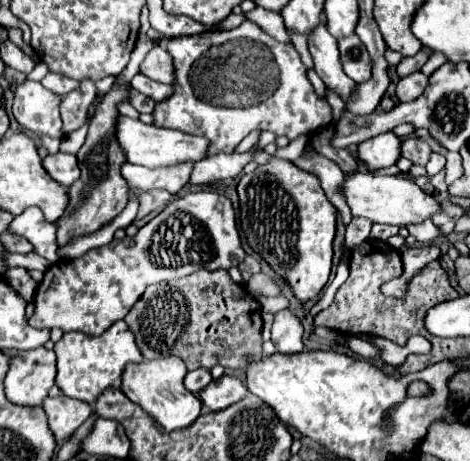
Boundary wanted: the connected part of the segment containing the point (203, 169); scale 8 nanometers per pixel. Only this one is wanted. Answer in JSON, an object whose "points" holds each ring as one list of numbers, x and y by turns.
{"points":[[254,146,248,152,232,152,232,154,214,154,208,156,206,160,202,160,202,164,198,164,198,168,192,170,190,182,192,184,204,184,204,182,214,182,214,180,226,180,226,178,234,178,238,174,242,174,244,166,248,162,254,160,254,156,260,152,262,148]]}

